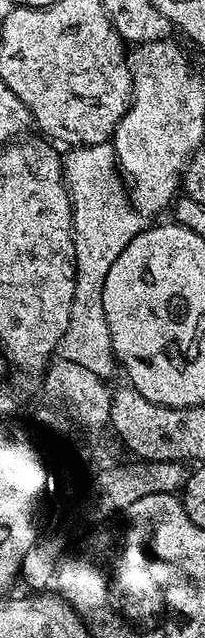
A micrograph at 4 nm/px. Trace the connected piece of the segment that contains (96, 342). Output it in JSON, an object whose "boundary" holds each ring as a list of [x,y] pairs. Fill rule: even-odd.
{"boundary":[[[112,142],[86,143],[69,150],[73,151],[64,152],[63,155],[63,170],[69,199],[73,202],[77,284],[59,355],[67,361],[84,365],[91,373],[109,381],[113,374],[118,374],[119,364],[117,354],[113,351],[107,313],[103,309],[103,285],[107,281],[107,273],[111,273],[111,265],[119,261],[119,253],[123,253],[123,249],[127,249],[127,245],[131,245],[131,241],[146,230],[146,216],[133,205],[118,171],[117,154],[113,152]]]}

